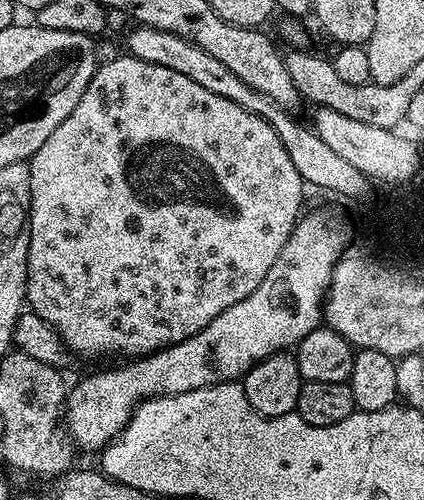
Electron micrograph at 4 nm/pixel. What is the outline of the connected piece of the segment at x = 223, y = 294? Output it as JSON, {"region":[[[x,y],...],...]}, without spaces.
{"region":[[[122,53],[118,59],[109,59],[106,63],[104,60],[98,66],[86,87],[86,91],[80,97],[79,103],[75,105],[67,117],[67,121],[63,121],[63,125],[59,125],[59,129],[55,129],[55,133],[51,133],[51,137],[47,137],[47,141],[43,141],[43,145],[39,145],[39,149],[34,153],[32,159],[28,160],[28,164],[31,173],[31,209],[29,210],[27,289],[25,290],[27,307],[39,317],[43,317],[43,321],[47,321],[47,325],[51,325],[55,329],[55,333],[59,333],[59,337],[69,346],[70,352],[74,356],[125,355],[121,357],[144,357],[152,355],[154,351],[162,351],[165,347],[175,345],[179,341],[187,341],[187,337],[191,337],[202,331],[207,325],[211,325],[211,321],[215,321],[215,317],[219,317],[219,313],[231,309],[231,305],[243,301],[251,293],[255,293],[255,289],[259,289],[263,277],[267,277],[267,269],[271,269],[271,265],[275,265],[275,257],[279,257],[287,237],[293,232],[293,227],[297,224],[297,220],[303,211],[303,206],[301,207],[303,184],[299,177],[299,169],[295,169],[291,157],[287,157],[287,149],[283,149],[283,141],[279,141],[279,133],[275,133],[275,129],[271,129],[269,122],[255,113],[247,113],[247,109],[235,105],[235,101],[227,101],[227,97],[215,97],[215,93],[210,93],[208,89],[203,89],[203,85],[191,81],[191,77],[183,77],[183,73],[175,73],[175,69],[166,69],[164,65],[151,65],[147,61],[128,53]]]}

